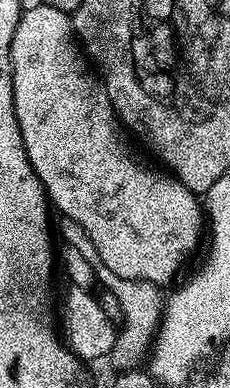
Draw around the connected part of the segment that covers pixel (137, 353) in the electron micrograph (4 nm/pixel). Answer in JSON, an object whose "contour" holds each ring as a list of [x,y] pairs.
{"contour":[[[62,217],[58,223],[58,233],[62,236],[61,240],[70,245],[76,246],[81,254],[85,255],[85,260],[89,262],[90,267],[94,269],[97,284],[102,288],[109,290],[119,300],[124,312],[124,321],[117,332],[114,347],[108,358],[117,372],[131,370],[139,366],[147,356],[148,350],[155,342],[156,330],[160,325],[160,319],[163,315],[164,295],[160,293],[161,288],[145,279],[130,279],[121,277],[118,273],[113,273],[102,262],[102,257],[98,257],[98,249],[94,246],[94,241],[86,234],[86,229],[82,228],[76,221]]]}

